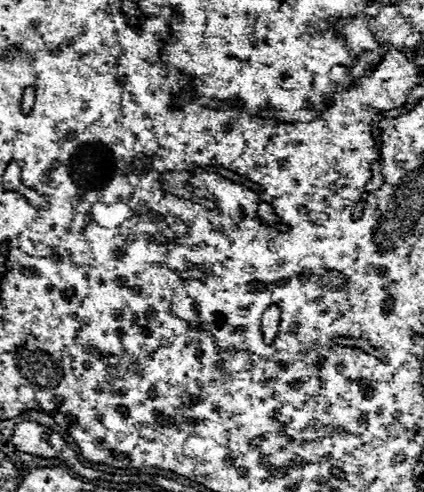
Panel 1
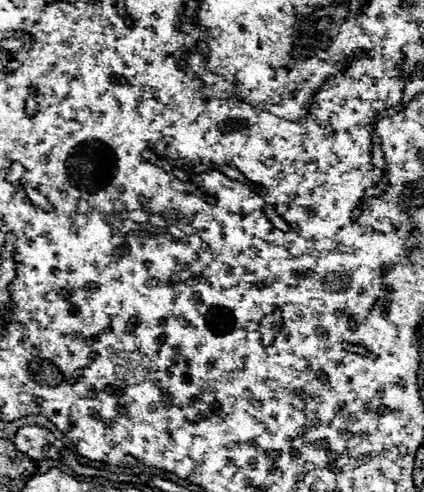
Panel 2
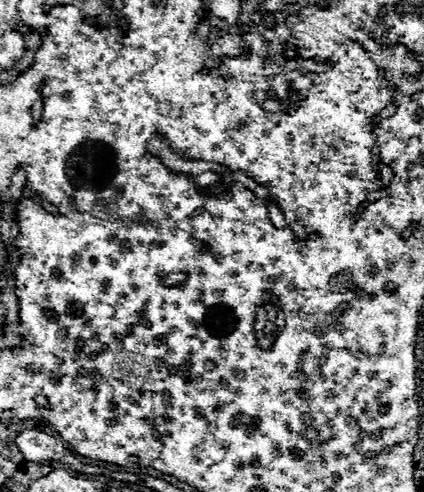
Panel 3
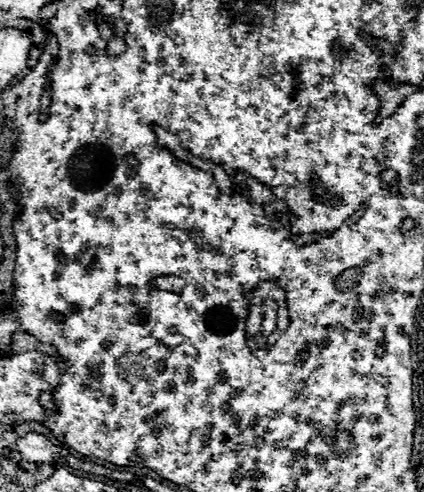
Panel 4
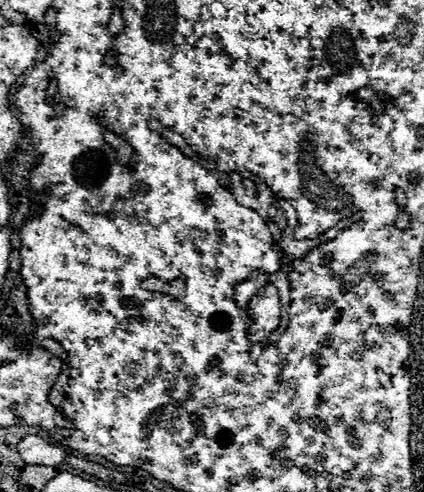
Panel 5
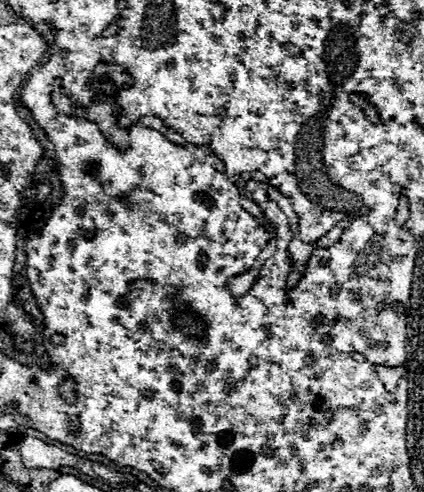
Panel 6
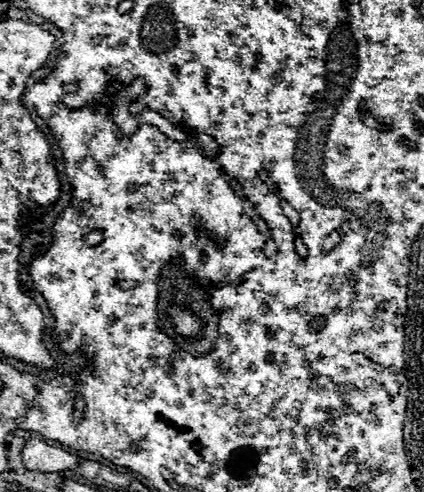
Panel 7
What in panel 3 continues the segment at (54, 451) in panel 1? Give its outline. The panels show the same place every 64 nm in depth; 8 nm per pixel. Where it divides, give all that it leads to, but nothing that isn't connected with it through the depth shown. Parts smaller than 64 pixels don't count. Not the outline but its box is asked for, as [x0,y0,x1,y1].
[16,428,62,462]

